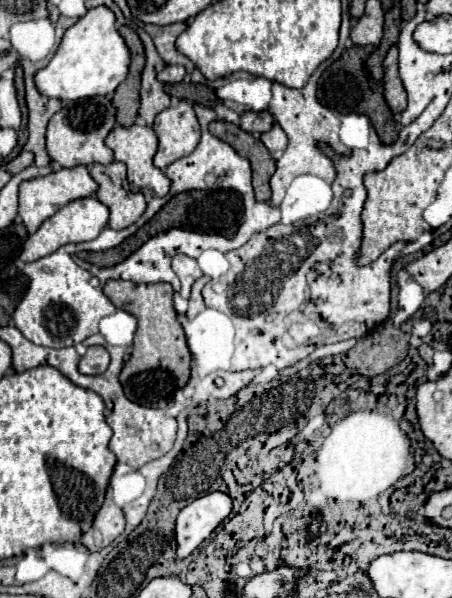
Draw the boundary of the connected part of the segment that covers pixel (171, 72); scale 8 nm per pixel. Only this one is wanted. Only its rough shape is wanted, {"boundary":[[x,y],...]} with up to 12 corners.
{"boundary":[[166,66],[160,74],[160,82],[182,82],[184,66]]}

